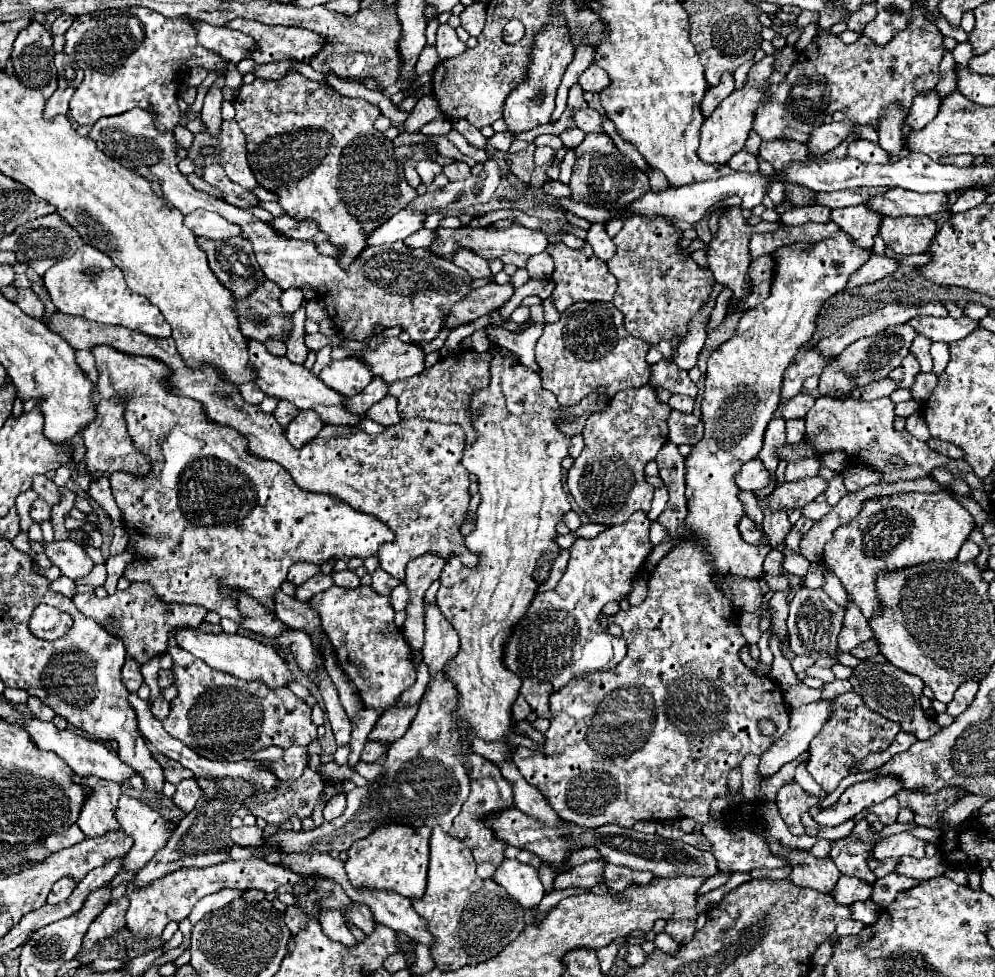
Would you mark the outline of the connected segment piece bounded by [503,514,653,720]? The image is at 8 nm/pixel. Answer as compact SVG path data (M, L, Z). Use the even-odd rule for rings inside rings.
M633 514L625 524L611 526L605 532L601 532L597 538L577 538L577 542L571 546L571 558L567 572L559 580L557 588L551 592L541 592L533 598L529 610L525 616L515 624L511 636L507 638L503 646L503 664L511 672L519 674L521 688L519 694L525 696L531 710L539 718L551 720L549 712L549 696L561 690L571 678L577 678L587 672L597 670L611 670L615 668L623 656L627 654L627 642L623 638L613 638L599 622L601 610L611 600L623 600L627 598L631 590L631 580L643 566L645 558L651 554L653 544L649 540L649 518L647 514Z

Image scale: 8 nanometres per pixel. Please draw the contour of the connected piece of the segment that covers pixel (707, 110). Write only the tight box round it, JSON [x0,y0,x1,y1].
[699,74,733,118]

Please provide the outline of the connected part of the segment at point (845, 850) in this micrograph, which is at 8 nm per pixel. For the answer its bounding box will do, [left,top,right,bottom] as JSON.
[829,818,879,886]

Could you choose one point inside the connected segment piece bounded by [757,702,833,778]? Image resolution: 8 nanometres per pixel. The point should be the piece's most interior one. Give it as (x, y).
(806, 721)

